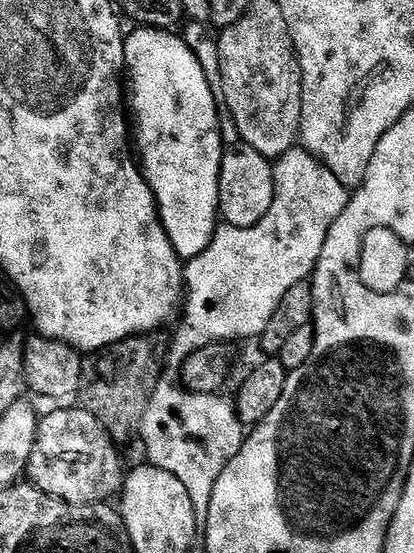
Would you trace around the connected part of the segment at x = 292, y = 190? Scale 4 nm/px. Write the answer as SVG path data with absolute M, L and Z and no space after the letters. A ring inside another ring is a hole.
M300 145L275 160L273 173L274 183L284 183L284 179L288 179L288 191L280 187L280 195L274 195L270 213L266 213L266 217L262 217L262 221L252 228L229 227L223 231L221 226L217 226L212 238L216 242L216 279L224 283L224 295L232 295L232 287L240 287L240 291L260 291L260 299L256 299L256 295L240 299L240 307L244 307L244 311L274 311L272 303L278 303L276 295L284 295L292 286L305 282L311 276L320 260L322 245L332 222L344 212L350 198L349 188L344 187L328 167ZM280 231L288 231L288 235L304 235L304 239L284 239L288 247L280 247Z

